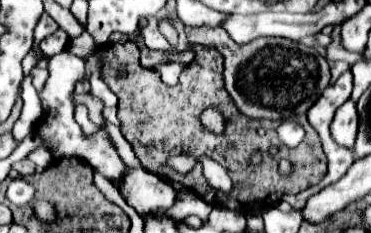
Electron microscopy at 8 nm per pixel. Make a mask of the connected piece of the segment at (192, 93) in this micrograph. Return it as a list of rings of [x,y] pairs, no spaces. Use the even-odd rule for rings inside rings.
[[[133,41],[127,43],[109,43],[101,49],[99,61],[101,61],[101,77],[103,81],[111,87],[111,91],[119,97],[119,121],[121,121],[121,131],[129,133],[129,143],[133,145],[138,159],[143,163],[147,171],[157,175],[165,175],[173,181],[185,183],[189,189],[193,189],[199,197],[203,197],[203,173],[201,173],[201,165],[195,163],[193,171],[189,171],[187,175],[178,175],[168,165],[169,157],[173,157],[175,153],[191,153],[195,157],[199,155],[207,155],[219,163],[223,163],[223,167],[227,169],[227,173],[233,179],[233,191],[229,195],[225,193],[217,193],[217,203],[221,207],[239,211],[239,213],[251,213],[251,211],[259,211],[253,209],[251,205],[245,203],[253,203],[263,201],[267,197],[267,185],[273,185],[275,177],[259,177],[255,179],[251,173],[251,169],[259,171],[259,165],[251,165],[251,155],[253,151],[263,151],[267,153],[267,149],[271,145],[277,145],[277,137],[259,137],[257,129],[263,127],[261,121],[253,121],[245,115],[239,113],[239,109],[235,107],[231,95],[225,89],[223,83],[223,55],[215,49],[215,47],[203,47],[203,45],[189,45],[189,49],[195,53],[195,59],[183,69],[181,79],[179,79],[179,87],[167,87],[159,73],[155,69],[147,69],[139,63],[139,47]],[[117,69],[125,69],[127,77],[125,79],[117,79],[115,71]],[[207,107],[217,107],[223,111],[225,119],[227,119],[227,127],[223,135],[215,135],[211,131],[205,131],[201,121],[199,121],[199,113]]]

